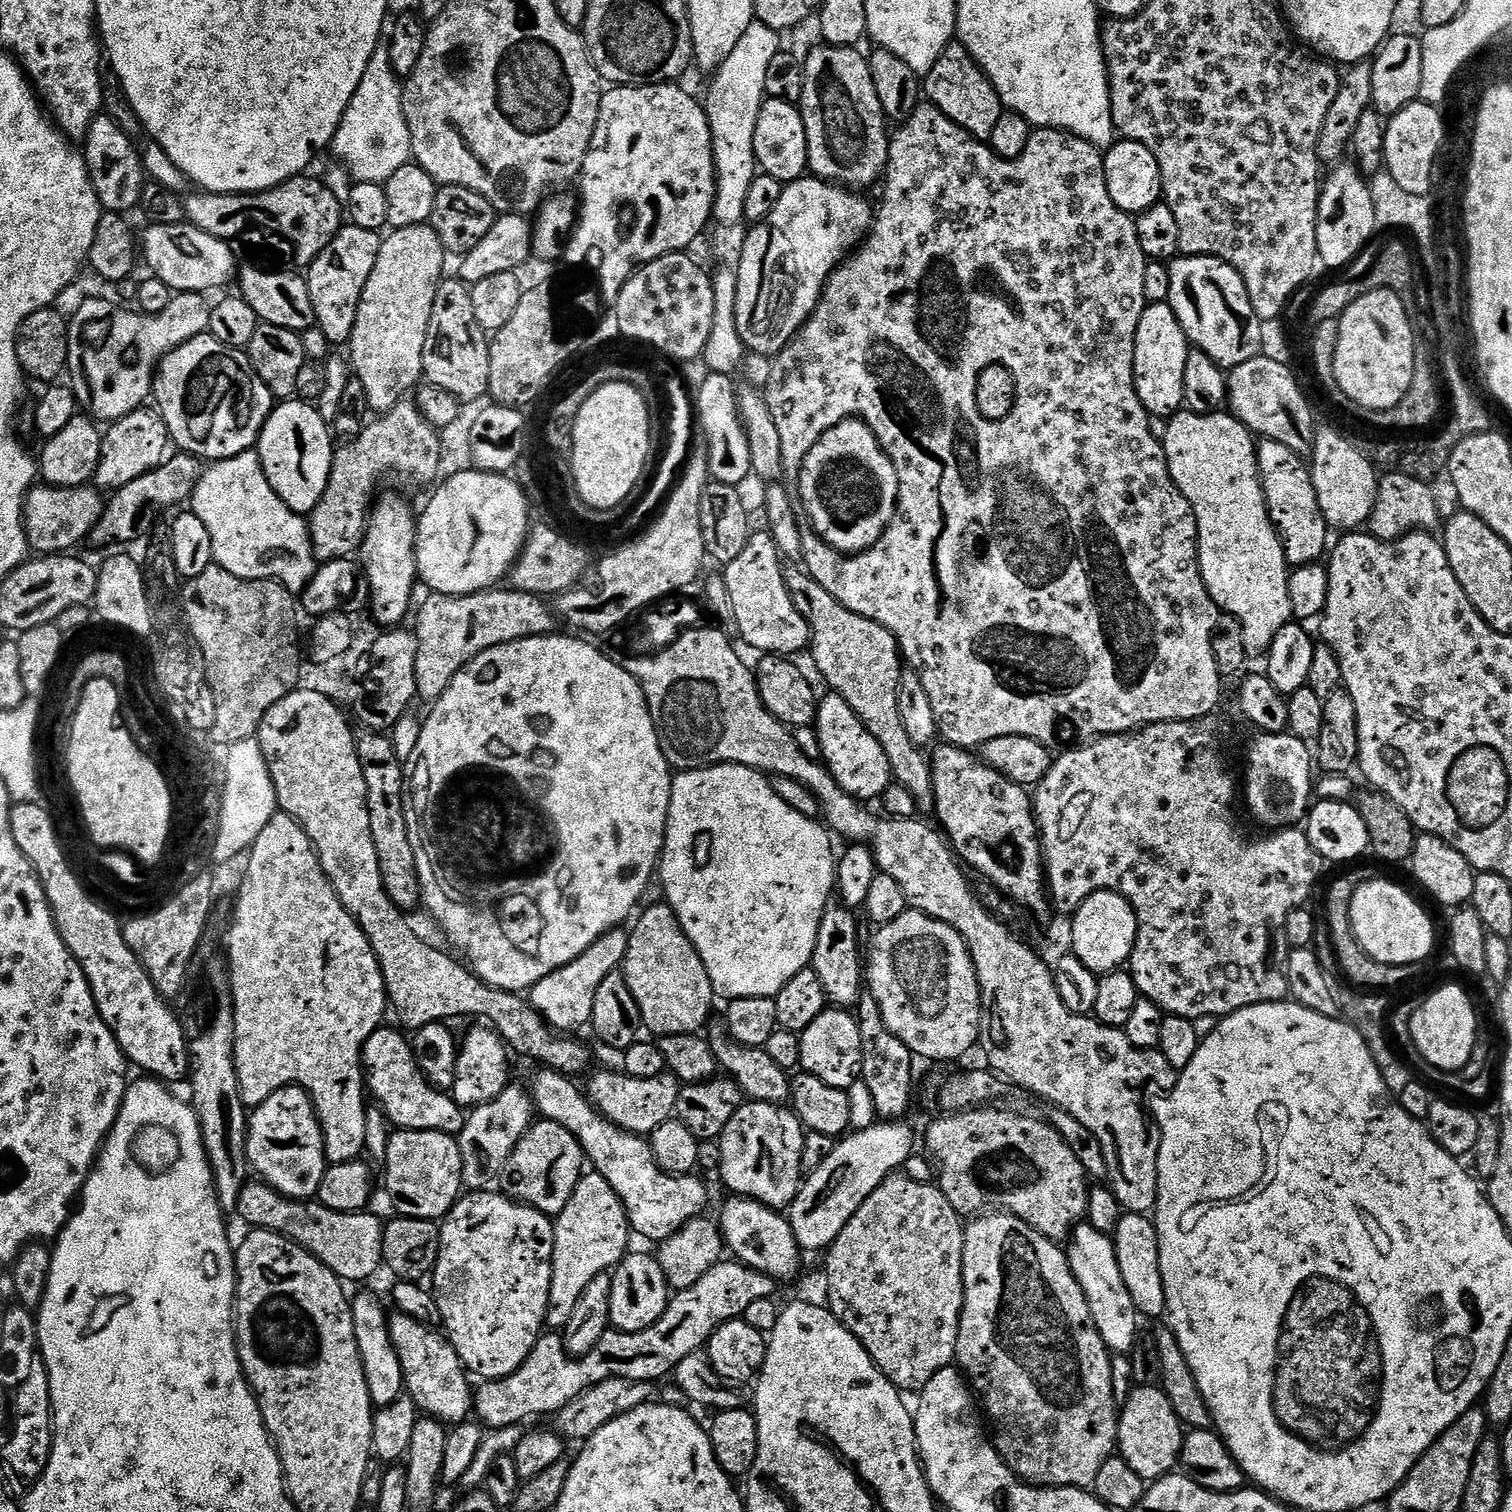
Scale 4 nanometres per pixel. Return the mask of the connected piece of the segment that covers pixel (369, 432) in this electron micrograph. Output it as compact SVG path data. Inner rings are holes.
M411 399L399 400L390 411L377 415L375 419L373 424L365 423L357 436L341 443L341 448L339 445L333 451L326 490L322 490L322 498L318 498L318 506L314 506L314 510L307 513L312 553L316 555L320 564L331 560L347 560L353 554L359 553L364 532L368 529L368 517L378 496L376 487L387 476L408 476L412 484L428 484L437 479L440 433L423 417Z

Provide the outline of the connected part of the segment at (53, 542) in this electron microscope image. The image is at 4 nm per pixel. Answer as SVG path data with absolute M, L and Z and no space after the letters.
M34 486L24 499L24 533L29 549L36 554L68 554L75 544L91 537L98 518L102 518L106 503L101 489L95 486L83 488L54 488Z

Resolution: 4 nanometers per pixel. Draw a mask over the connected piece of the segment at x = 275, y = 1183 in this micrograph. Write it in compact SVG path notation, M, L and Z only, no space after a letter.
M280 1088L254 1108L248 1118L248 1163L263 1183L291 1200L311 1200L320 1191L326 1157L324 1132L312 1098L303 1089Z

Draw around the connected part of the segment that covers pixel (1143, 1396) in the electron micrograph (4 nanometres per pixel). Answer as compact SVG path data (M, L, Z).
M1136 1386L1128 1397L1123 1397L1118 1412L1116 1442L1118 1455L1129 1464L1145 1482L1155 1482L1161 1476L1169 1475L1180 1463L1180 1451L1186 1435L1185 1425L1180 1423L1170 1398L1159 1386Z

